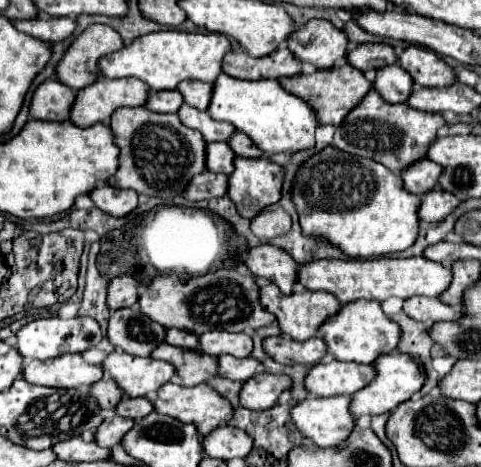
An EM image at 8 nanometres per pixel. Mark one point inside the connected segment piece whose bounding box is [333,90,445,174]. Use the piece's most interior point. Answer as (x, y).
(394, 134)

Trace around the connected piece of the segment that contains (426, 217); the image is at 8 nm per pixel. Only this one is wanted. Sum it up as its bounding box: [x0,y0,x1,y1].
[417,188,459,224]

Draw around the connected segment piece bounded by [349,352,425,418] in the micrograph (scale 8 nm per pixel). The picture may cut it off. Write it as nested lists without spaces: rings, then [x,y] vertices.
[[[391,352],[391,354],[379,356],[373,362],[373,368],[375,368],[375,378],[365,388],[361,388],[355,394],[351,394],[349,412],[353,412],[355,418],[359,418],[363,414],[377,416],[377,414],[383,414],[383,412],[391,412],[397,404],[409,400],[425,382],[423,366],[419,366],[419,362],[413,360],[409,354]]]

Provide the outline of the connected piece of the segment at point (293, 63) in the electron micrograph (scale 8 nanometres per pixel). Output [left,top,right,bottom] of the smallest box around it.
[223,46,299,80]

